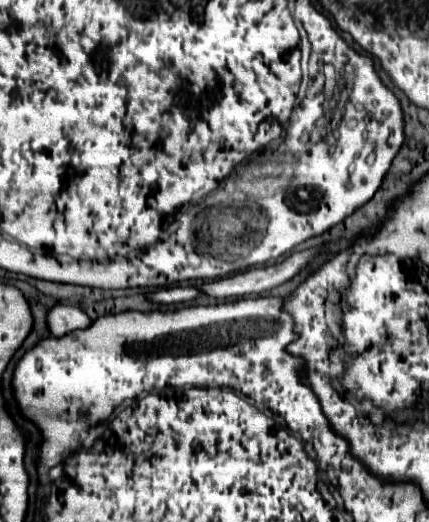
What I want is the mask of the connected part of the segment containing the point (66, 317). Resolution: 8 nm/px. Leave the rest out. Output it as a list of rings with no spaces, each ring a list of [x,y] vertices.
[[[55,304],[47,312],[47,328],[53,336],[63,336],[65,332],[87,328],[91,324],[91,318],[75,304]]]

